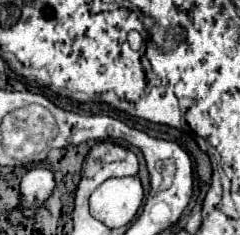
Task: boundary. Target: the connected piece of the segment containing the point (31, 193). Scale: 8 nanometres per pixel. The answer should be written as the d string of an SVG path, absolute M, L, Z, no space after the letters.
M35 167L29 169L21 180L21 195L23 195L23 205L31 211L39 207L53 191L53 173L45 167Z

